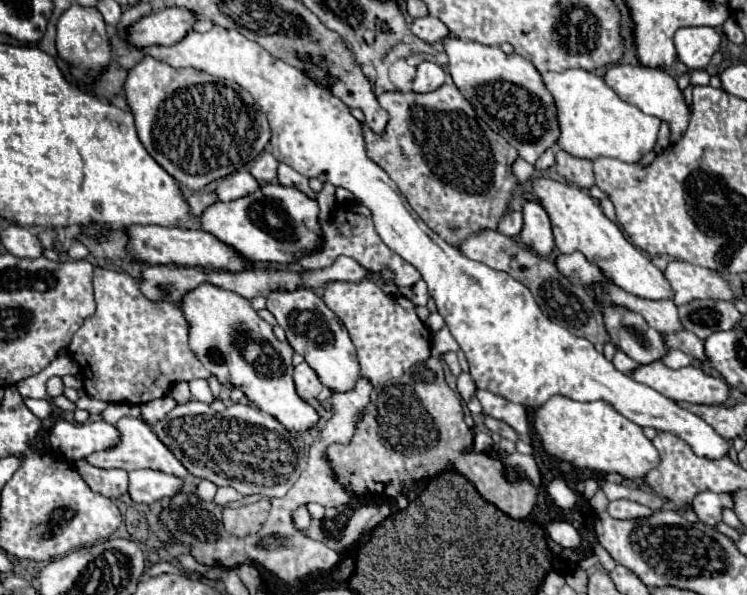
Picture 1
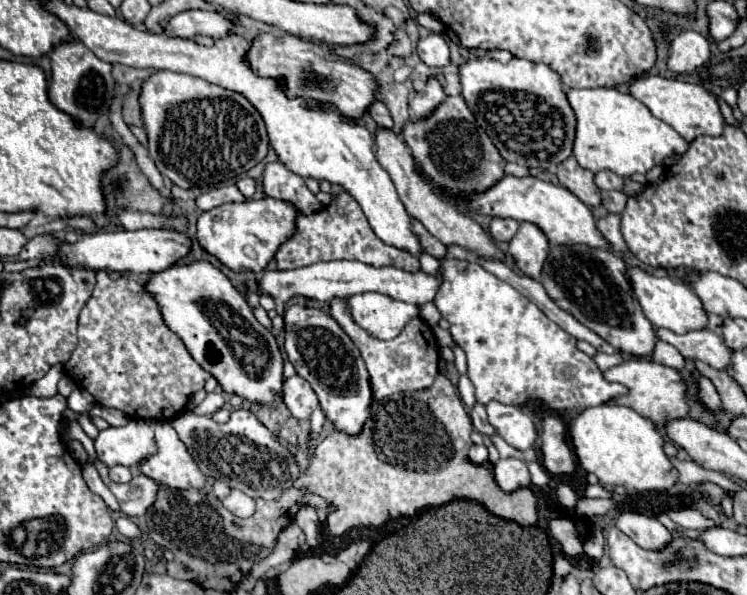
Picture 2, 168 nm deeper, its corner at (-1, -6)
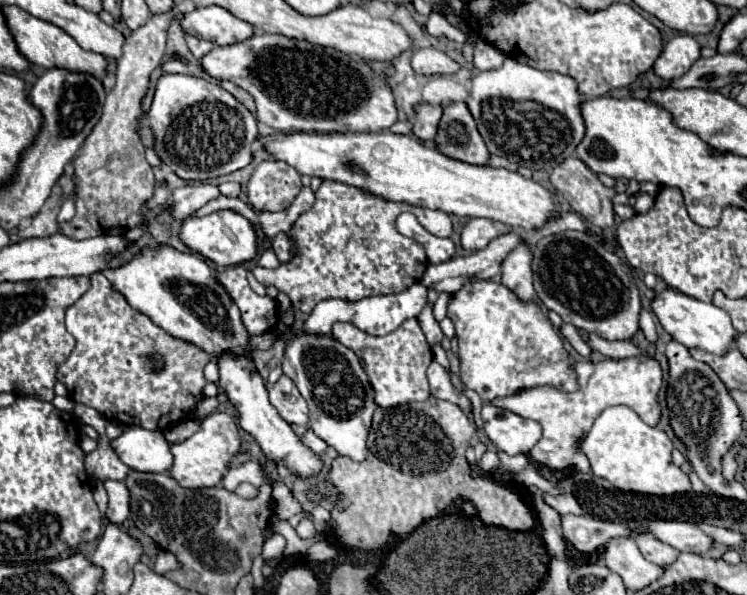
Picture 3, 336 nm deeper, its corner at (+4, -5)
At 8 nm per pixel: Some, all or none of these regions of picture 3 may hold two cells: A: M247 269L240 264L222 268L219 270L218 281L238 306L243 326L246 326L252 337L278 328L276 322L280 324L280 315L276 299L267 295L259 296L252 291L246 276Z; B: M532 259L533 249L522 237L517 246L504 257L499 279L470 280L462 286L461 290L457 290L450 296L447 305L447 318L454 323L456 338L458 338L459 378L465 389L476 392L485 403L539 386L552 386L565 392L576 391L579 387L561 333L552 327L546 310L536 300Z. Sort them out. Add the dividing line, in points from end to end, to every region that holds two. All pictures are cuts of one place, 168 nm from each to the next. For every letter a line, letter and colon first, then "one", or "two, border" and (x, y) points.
A: one
B: two, border (499, 279), (516, 296), (524, 301), (535, 300)

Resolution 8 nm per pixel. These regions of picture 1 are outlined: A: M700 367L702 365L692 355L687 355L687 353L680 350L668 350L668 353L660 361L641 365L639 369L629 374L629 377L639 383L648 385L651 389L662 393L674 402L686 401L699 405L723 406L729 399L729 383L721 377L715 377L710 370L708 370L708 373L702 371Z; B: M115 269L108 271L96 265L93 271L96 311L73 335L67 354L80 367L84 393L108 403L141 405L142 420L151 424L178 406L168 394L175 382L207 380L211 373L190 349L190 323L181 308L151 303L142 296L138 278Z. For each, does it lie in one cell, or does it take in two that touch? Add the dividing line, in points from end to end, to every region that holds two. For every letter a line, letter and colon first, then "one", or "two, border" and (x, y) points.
A: two, border (660, 360), (671, 368), (679, 368), (697, 363)
B: two, border (167, 393), (153, 398), (140, 404)

